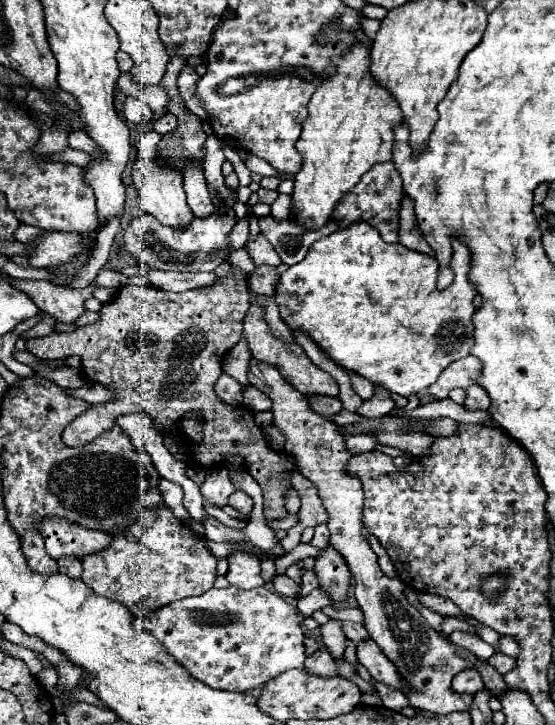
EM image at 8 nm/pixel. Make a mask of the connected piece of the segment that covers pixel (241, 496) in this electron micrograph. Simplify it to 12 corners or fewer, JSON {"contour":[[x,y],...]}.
{"contour":[[242,490],[228,498],[240,514],[252,512],[252,498]]}

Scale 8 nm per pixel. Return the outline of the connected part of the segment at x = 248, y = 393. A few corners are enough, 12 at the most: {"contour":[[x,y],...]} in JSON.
{"contour":[[258,388],[244,390],[244,406],[252,412],[272,410],[272,400]]}

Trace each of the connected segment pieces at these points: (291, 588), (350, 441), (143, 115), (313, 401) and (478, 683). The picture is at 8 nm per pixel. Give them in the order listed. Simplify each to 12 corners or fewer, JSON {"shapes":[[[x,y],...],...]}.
{"shapes":[[[276,576],[272,586],[284,598],[294,598],[298,584]],[[346,436],[348,452],[362,454],[376,448],[374,436]],[[126,98],[124,116],[134,124],[150,124],[152,110]],[[308,396],[310,408],[324,418],[342,410],[336,396]],[[462,670],[452,690],[476,694],[484,682],[476,670]]]}

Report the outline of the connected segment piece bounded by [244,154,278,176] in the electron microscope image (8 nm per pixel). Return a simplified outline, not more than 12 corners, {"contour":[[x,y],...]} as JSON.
{"contour":[[248,154],[244,164],[260,176],[278,176],[264,158]]}

